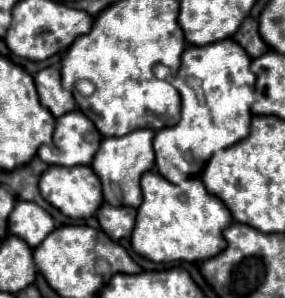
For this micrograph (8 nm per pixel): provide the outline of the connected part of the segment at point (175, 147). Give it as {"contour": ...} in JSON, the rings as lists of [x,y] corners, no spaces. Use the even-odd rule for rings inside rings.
{"contour":[[[227,38],[207,46],[189,46],[181,56],[181,68],[173,78],[173,86],[179,90],[183,100],[181,120],[171,128],[157,130],[153,140],[155,166],[161,172],[161,176],[165,176],[173,184],[179,184],[185,178],[201,174],[201,170],[205,168],[215,150],[227,148],[243,140],[249,134],[249,124],[251,124],[253,84],[255,84],[255,74],[251,72],[251,58],[235,40]]]}

